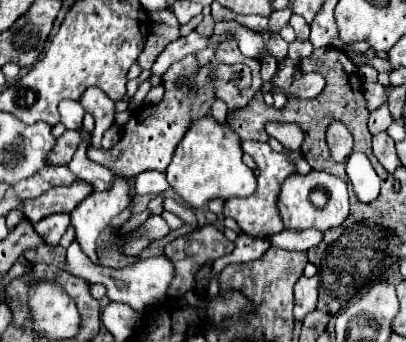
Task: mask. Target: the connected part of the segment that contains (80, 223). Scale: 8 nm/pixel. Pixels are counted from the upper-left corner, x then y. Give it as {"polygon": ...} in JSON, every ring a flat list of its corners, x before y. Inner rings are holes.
{"polygon":[[117,179,111,191,91,193,71,211,71,225,75,229,75,241,89,255,93,265,99,265,95,250,97,235,109,225,109,221,119,215,131,203,129,185,125,179]]}

